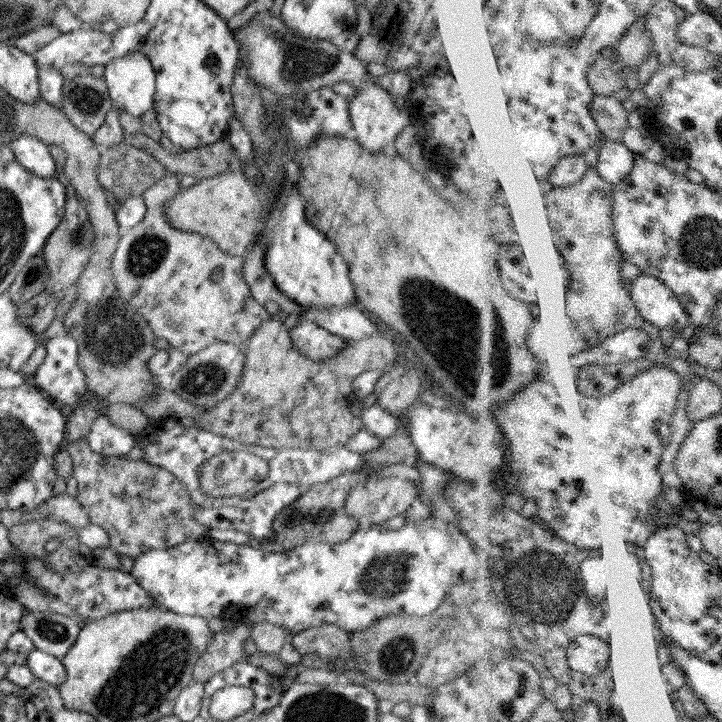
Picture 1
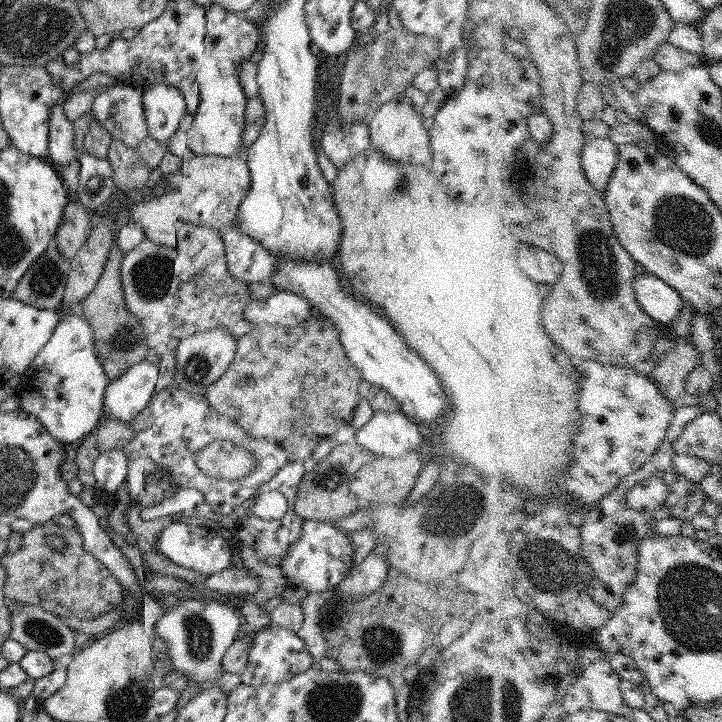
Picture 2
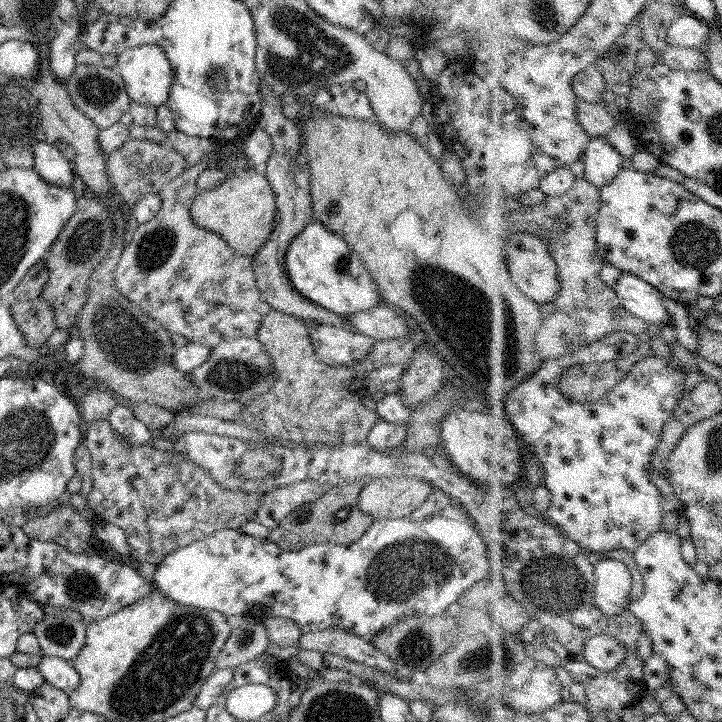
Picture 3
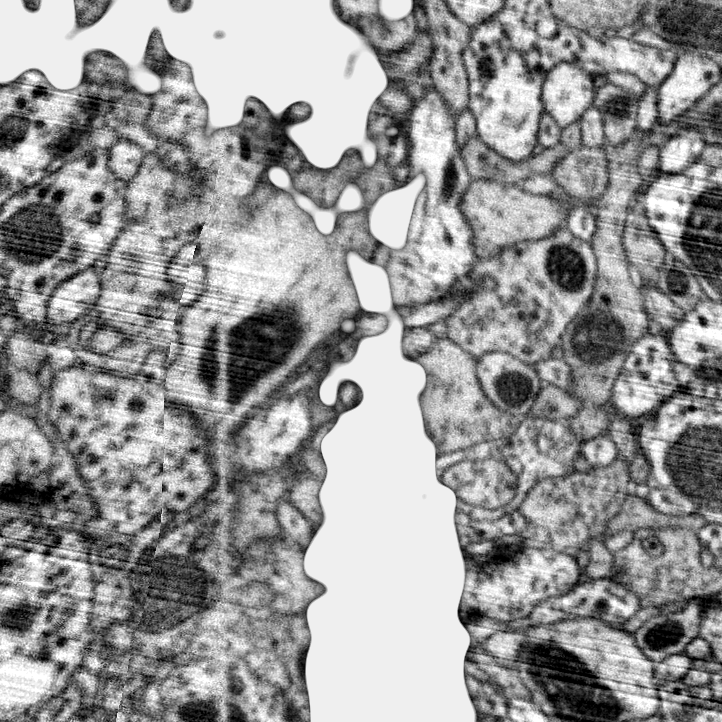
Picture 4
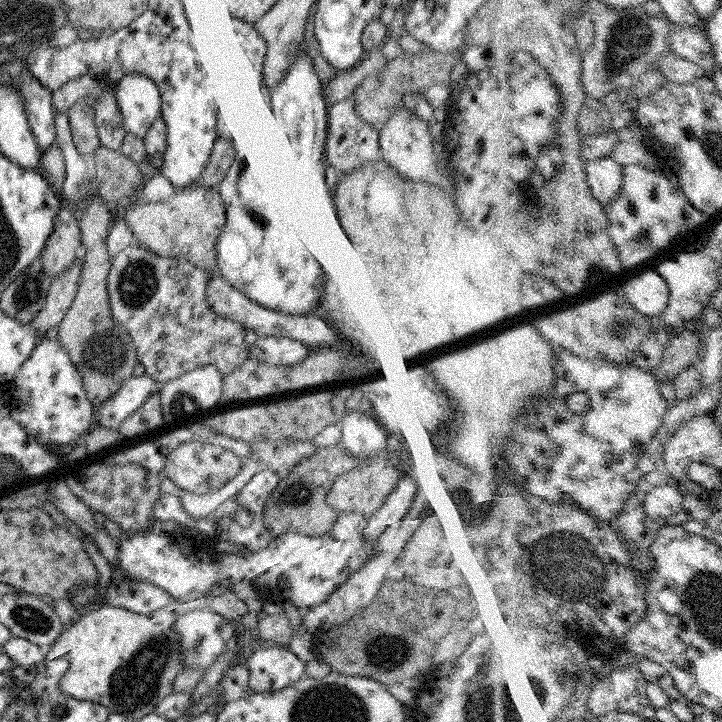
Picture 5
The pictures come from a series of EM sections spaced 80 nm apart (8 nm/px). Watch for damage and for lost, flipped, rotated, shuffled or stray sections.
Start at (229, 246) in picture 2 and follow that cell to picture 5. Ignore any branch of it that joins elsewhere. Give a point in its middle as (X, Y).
(222, 297)

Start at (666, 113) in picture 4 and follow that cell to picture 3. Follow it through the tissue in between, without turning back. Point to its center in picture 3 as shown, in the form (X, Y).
(17, 60)

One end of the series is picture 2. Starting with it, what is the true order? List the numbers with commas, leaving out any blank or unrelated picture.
2, 5, 4, 1, 3

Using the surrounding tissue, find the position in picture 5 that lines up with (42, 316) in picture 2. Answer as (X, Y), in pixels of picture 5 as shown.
(25, 327)

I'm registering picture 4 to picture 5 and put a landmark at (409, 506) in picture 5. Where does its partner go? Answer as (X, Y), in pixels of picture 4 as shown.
(286, 520)

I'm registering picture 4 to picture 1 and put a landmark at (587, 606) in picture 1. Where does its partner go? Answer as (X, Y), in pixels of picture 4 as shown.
(121, 592)

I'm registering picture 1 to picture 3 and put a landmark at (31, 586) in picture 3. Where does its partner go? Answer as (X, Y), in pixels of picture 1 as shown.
(22, 589)

